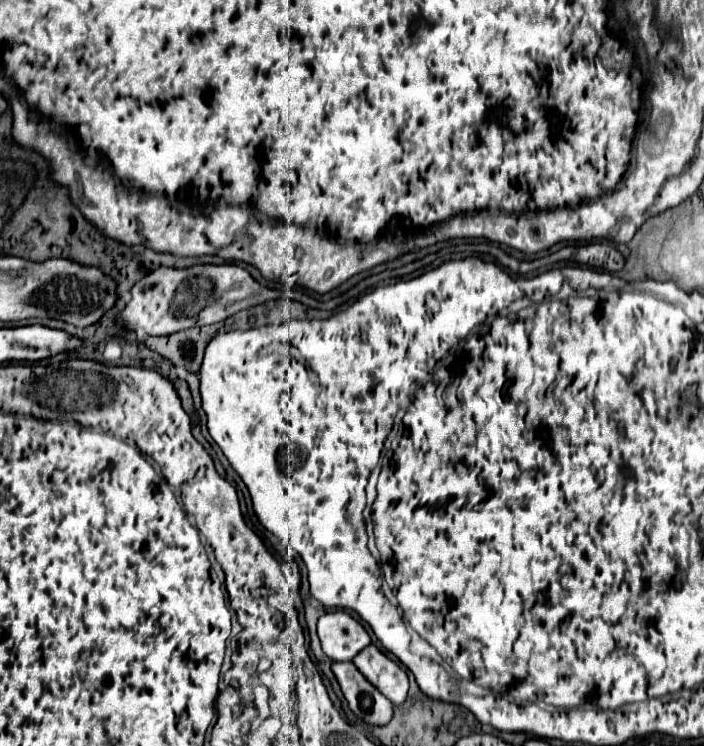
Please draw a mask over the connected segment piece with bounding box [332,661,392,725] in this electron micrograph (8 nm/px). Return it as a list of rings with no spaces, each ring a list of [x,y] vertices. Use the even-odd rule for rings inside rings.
[[[352,661],[332,663],[332,671],[350,709],[370,725],[386,725],[392,719],[392,703],[356,669]]]

